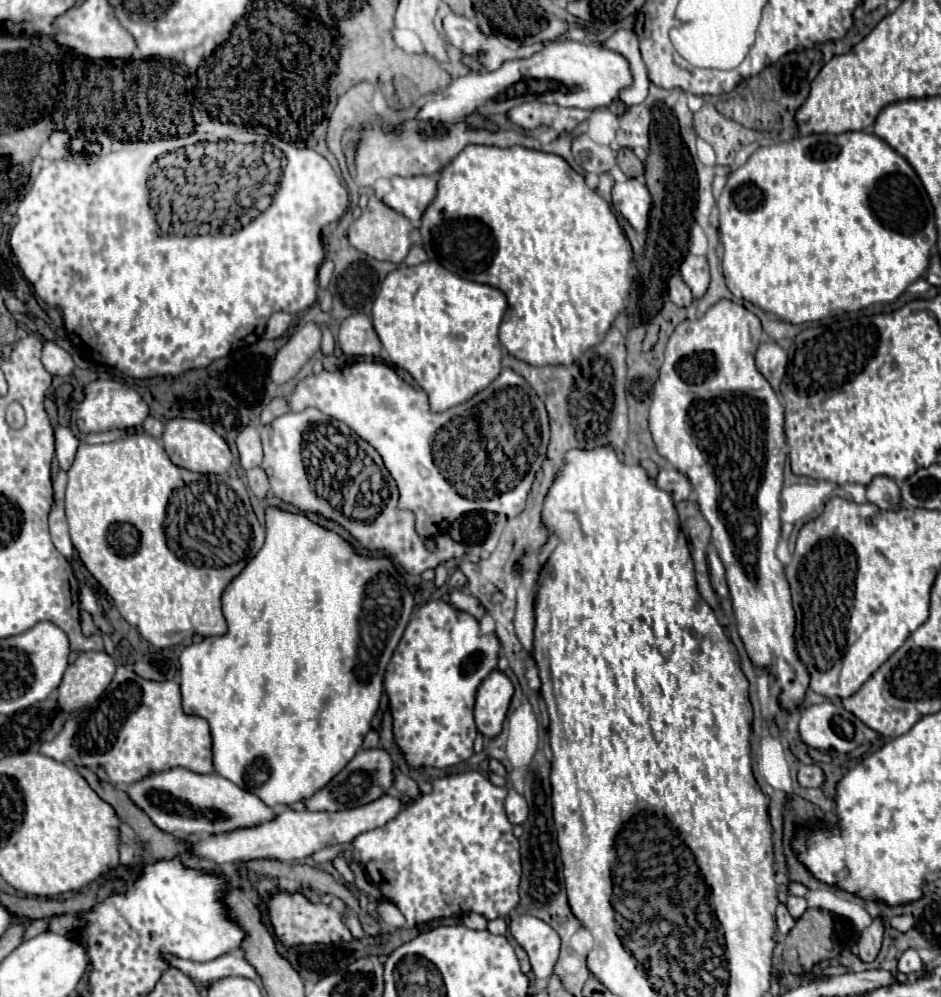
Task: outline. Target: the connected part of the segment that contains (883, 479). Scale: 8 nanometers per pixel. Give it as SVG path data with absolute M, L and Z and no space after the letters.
M876 476L866 486L868 502L874 502L882 510L898 510L900 508L900 490L896 482L888 476Z

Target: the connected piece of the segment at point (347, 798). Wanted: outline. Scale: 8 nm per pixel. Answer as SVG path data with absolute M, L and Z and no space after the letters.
M372 748L372 750L360 750L346 766L340 774L336 774L328 786L324 786L322 790L318 790L312 798L302 800L304 806L308 810L328 810L328 812L336 812L336 810L346 810L346 808L356 808L362 804L368 804L376 798L380 798L382 794L386 794L392 786L392 768L394 762L390 758L390 754L382 748Z

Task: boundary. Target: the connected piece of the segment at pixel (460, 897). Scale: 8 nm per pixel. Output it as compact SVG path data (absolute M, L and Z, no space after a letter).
M462 772L432 782L432 794L424 794L410 808L404 808L386 826L358 834L352 840L354 860L364 864L370 880L404 914L408 928L432 918L478 912L488 920L508 918L518 904L520 884L520 844L512 834L512 824L504 812L506 788L494 786L480 772Z

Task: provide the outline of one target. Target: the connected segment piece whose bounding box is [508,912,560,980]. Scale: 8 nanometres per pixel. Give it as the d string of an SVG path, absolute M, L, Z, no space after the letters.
M516 912L510 914L508 928L516 942L526 950L536 980L546 980L552 974L560 950L560 936L556 930L540 918L530 914L518 916Z

